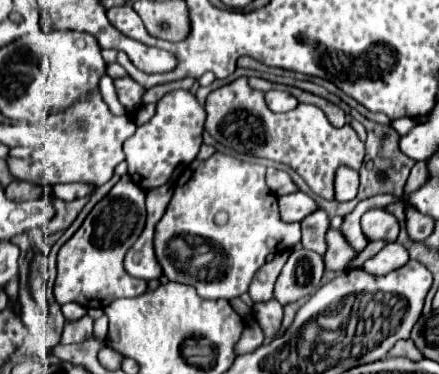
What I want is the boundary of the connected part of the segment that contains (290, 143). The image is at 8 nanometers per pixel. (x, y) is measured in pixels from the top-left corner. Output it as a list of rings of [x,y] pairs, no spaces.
[[[237,78],[231,84],[213,90],[207,96],[205,112],[205,130],[219,144],[241,154],[269,158],[291,166],[307,182],[307,186],[325,200],[333,200],[335,170],[339,166],[359,170],[365,156],[365,144],[357,138],[349,124],[343,128],[333,128],[323,110],[313,104],[299,104],[291,112],[275,114],[267,108],[263,92],[249,88],[247,78]]]

